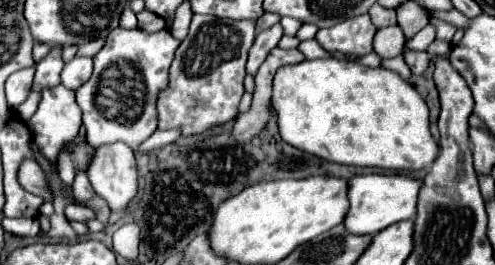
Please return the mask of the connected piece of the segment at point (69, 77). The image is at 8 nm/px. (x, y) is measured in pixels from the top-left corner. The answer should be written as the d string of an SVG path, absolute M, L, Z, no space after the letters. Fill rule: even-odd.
M74 56L62 70L62 84L70 90L80 88L92 76L92 58Z

